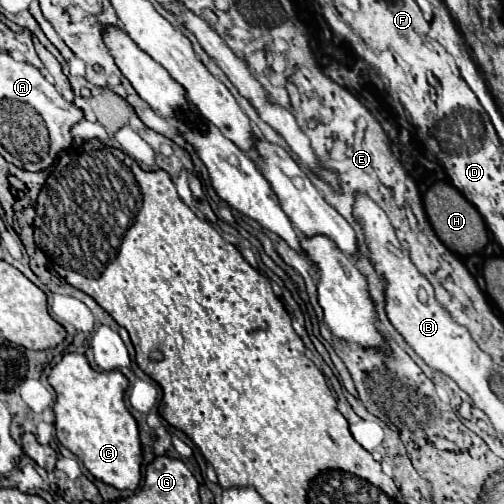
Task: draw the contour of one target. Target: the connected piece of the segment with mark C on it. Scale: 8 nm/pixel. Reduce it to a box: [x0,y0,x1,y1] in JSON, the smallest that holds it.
[48,352,142,490]

